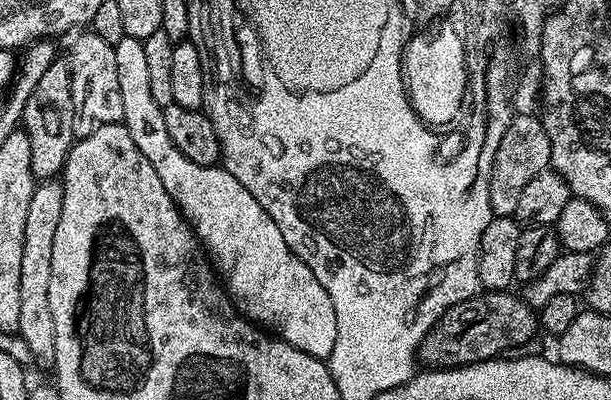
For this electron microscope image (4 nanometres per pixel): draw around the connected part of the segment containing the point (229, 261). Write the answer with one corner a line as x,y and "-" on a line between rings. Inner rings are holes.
122,38
120,44
114,46
114,51
116,81
120,83
120,101
124,104
121,123
128,128
128,136
132,136
136,148
144,152
148,164
156,168
156,176
160,176
164,192
168,192
186,223
193,228
199,242
208,251
226,293
238,308
238,313
265,328
271,335
283,338
288,344
300,348
300,352
308,352
308,356
323,360
329,359
336,343
336,308
332,308
332,300
320,280
316,280
308,264
304,264
304,260
300,260
294,255
292,248
284,244
284,235
280,228
276,228
276,220
272,220
272,216
268,216
268,212
260,208
256,196
252,196
252,192
248,192
248,188
244,188
244,184
236,180
236,176
229,174
221,165
196,164
188,160
188,156
184,156
184,152
180,152
176,144
172,144
172,136
168,136
168,127
164,124
162,107
156,104
156,100
152,100
152,88
148,88
148,64
144,64
142,39

